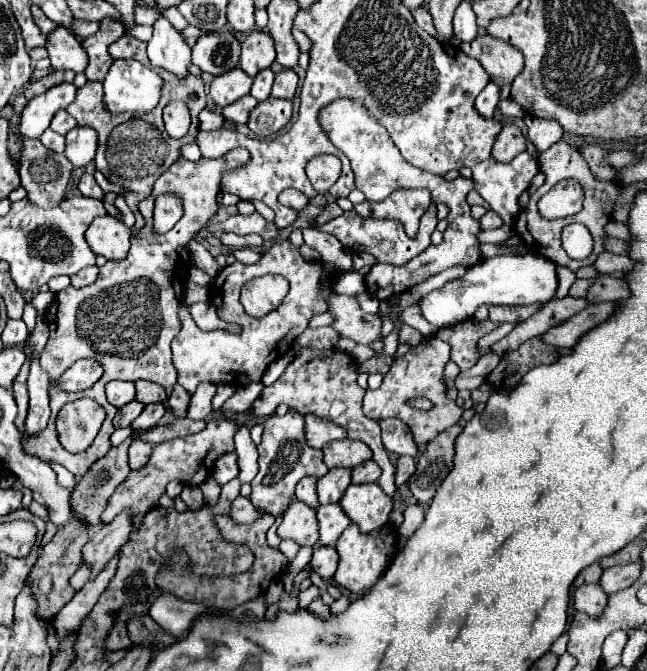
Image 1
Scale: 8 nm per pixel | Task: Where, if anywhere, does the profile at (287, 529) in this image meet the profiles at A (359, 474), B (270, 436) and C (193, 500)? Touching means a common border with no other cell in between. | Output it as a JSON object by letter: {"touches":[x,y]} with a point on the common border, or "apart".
{"A":"apart","B":{"touches":[287,507]},"C":"apart"}

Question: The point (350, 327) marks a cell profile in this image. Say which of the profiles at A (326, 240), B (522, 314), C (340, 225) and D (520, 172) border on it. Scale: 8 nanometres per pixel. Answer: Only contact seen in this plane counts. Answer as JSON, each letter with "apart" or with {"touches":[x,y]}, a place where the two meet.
{"A":{"touches":[332,265]},"B":"apart","C":"apart","D":"apart"}

